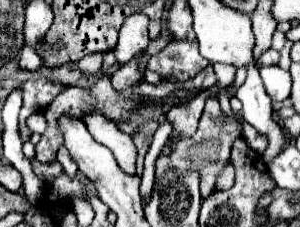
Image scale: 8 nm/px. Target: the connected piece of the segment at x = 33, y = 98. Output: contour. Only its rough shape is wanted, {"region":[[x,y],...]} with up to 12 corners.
{"region":[[47,78],[19,84],[23,106],[19,126],[23,140],[31,138],[25,120],[33,112],[43,112],[59,92],[63,82]]}

